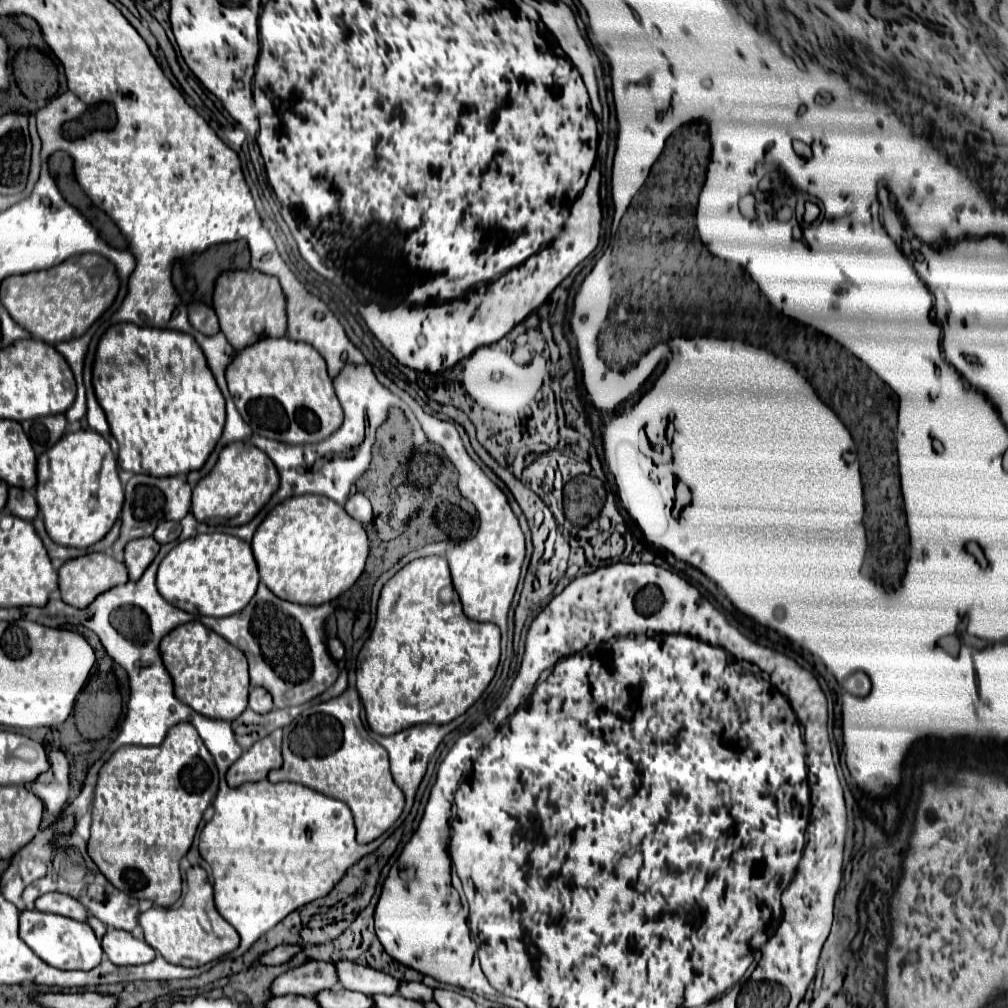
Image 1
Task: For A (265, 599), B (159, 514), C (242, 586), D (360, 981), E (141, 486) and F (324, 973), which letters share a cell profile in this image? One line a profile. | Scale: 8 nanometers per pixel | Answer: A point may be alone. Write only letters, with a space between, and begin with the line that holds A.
A
B E
C
D
F

